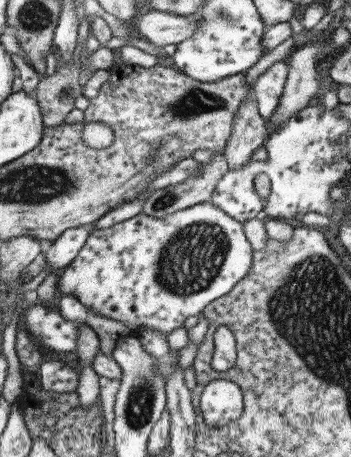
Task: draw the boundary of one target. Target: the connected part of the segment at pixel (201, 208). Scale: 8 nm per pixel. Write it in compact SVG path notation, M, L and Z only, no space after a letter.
M210 201L202 202L200 204L194 204L194 206L186 207L184 210L179 210L168 216L164 216L164 218L154 218L154 216L140 213L110 228L95 228L91 230L90 236L88 236L88 240L86 240L86 244L84 244L82 250L78 252L78 256L72 260L72 263L68 267L60 271L57 286L64 295L72 294L74 297L77 297L78 301L80 301L88 311L94 312L100 317L118 320L130 327L133 330L131 336L139 337L141 333L147 329L156 329L156 331L161 331L168 336L170 332L183 327L184 321L188 317L202 315L202 312L213 301L221 297L226 297L234 289L234 286L249 274L253 266L252 252L253 248L252 245L250 245L250 241L246 238L243 223L238 222L238 220L232 218L232 216L228 216L224 210L214 205L214 203Z

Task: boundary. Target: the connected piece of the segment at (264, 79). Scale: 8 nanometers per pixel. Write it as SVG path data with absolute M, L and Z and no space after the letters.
M280 60L270 66L252 86L252 96L256 99L258 112L266 121L280 104L280 96L289 73L288 68L288 61Z

